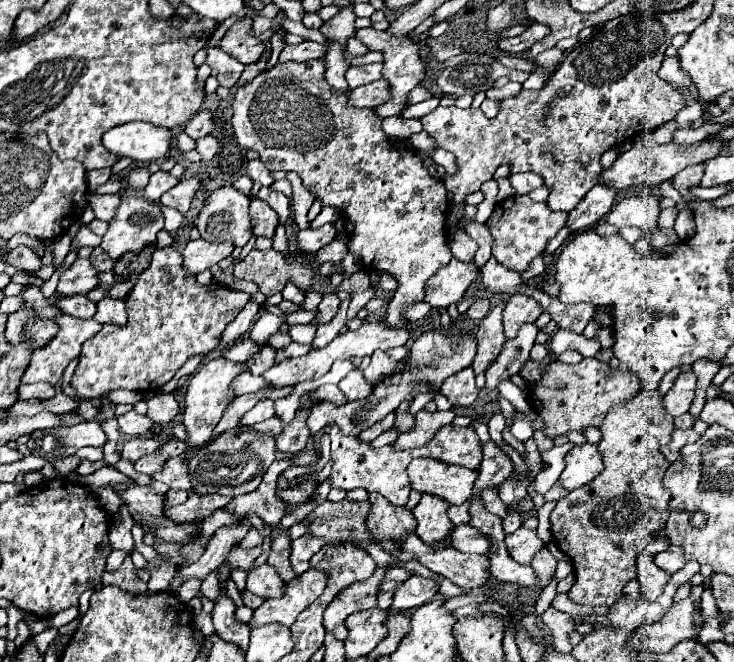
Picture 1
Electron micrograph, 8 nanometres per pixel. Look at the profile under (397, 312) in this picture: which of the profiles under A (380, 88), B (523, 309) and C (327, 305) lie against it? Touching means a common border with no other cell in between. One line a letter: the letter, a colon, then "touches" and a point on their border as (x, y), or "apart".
A: touches (355, 106)
B: apart
C: apart

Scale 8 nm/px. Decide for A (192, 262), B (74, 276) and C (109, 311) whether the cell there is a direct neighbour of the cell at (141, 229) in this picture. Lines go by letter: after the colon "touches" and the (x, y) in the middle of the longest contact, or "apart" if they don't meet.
A: apart
B: apart
C: apart

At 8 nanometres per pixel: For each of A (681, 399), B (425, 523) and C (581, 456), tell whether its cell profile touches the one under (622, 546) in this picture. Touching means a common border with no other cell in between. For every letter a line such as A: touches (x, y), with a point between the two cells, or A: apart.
A: touches (663, 409)
B: apart
C: touches (596, 475)

